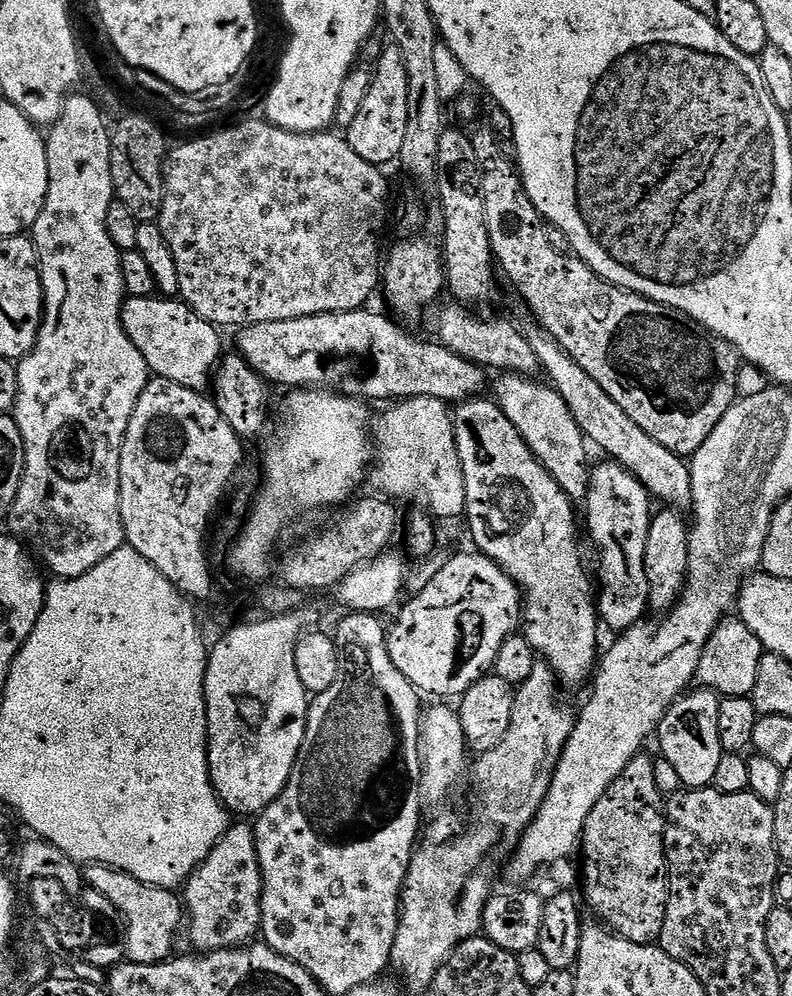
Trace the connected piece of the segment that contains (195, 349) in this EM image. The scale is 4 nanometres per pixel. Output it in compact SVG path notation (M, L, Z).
M148 296L125 299L120 310L120 321L149 369L159 379L201 391L222 356L217 325L204 320L179 299L159 299L151 300Z

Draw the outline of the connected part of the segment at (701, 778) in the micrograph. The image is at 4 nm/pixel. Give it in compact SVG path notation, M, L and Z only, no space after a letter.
M697 689L683 693L674 701L656 731L658 746L667 764L687 789L709 787L724 753L718 738L719 697L711 689Z

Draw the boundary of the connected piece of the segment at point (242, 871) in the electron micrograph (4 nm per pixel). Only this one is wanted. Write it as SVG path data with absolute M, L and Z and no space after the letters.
M233 823L214 847L208 849L208 857L201 861L182 885L182 908L186 913L186 932L193 949L201 953L218 951L219 948L244 946L261 931L260 926L260 863L256 854L256 836L251 823Z

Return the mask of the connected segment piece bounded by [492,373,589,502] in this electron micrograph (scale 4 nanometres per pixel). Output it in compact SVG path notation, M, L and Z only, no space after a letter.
M501 373L495 378L497 380L492 394L494 402L506 414L511 425L518 430L531 454L554 478L569 500L583 501L589 477L588 464L584 462L586 442L565 400L547 383L544 385L534 382L535 379L519 373Z

